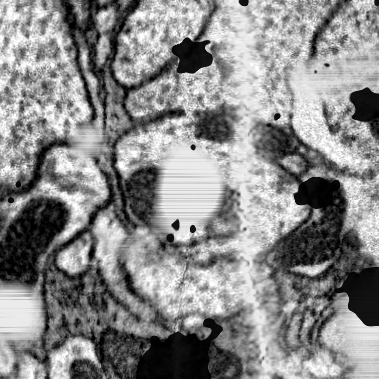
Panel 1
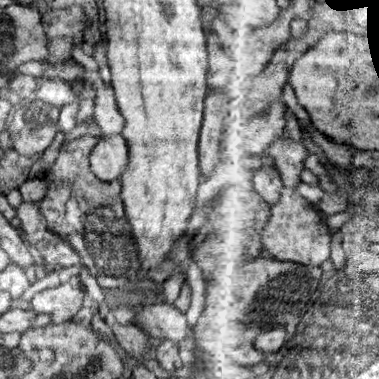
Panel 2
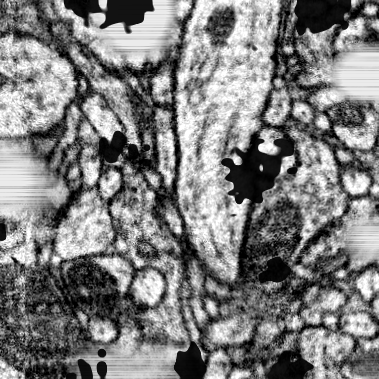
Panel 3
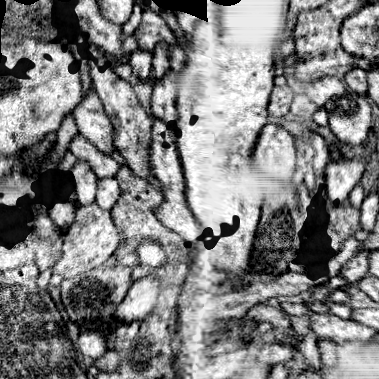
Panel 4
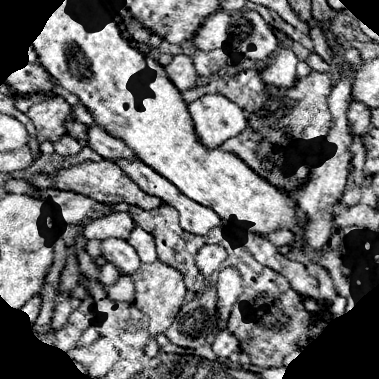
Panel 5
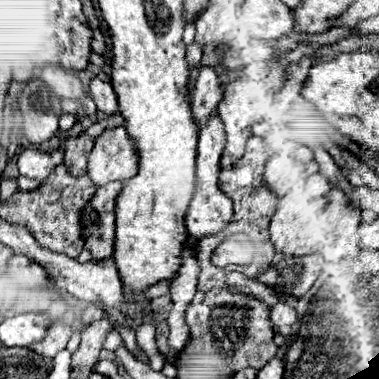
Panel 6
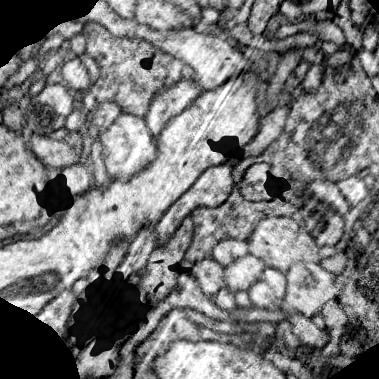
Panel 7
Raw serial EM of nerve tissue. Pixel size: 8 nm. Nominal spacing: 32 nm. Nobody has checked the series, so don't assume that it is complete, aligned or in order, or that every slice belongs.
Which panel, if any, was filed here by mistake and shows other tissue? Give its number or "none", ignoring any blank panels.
1

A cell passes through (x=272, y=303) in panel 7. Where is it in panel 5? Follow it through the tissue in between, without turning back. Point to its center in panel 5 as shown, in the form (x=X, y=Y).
(x=110, y=276)

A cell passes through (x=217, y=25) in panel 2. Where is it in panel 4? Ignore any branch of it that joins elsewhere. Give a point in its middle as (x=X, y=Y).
(x=161, y=61)

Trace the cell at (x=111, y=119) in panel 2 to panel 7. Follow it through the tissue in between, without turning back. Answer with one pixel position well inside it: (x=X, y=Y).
(x=77, y=178)

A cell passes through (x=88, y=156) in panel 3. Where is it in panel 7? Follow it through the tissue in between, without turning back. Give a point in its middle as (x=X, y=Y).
(x=241, y=274)

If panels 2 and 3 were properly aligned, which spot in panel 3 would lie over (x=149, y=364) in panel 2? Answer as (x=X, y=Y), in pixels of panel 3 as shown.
(x=237, y=377)

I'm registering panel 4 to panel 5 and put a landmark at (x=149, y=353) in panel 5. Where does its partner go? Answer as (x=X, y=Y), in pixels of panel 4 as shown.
(x=38, y=283)

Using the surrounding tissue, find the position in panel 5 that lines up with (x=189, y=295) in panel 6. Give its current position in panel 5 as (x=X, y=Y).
(x=268, y=263)

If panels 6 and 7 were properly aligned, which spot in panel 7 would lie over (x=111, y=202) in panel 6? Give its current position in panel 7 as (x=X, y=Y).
(x=162, y=119)

